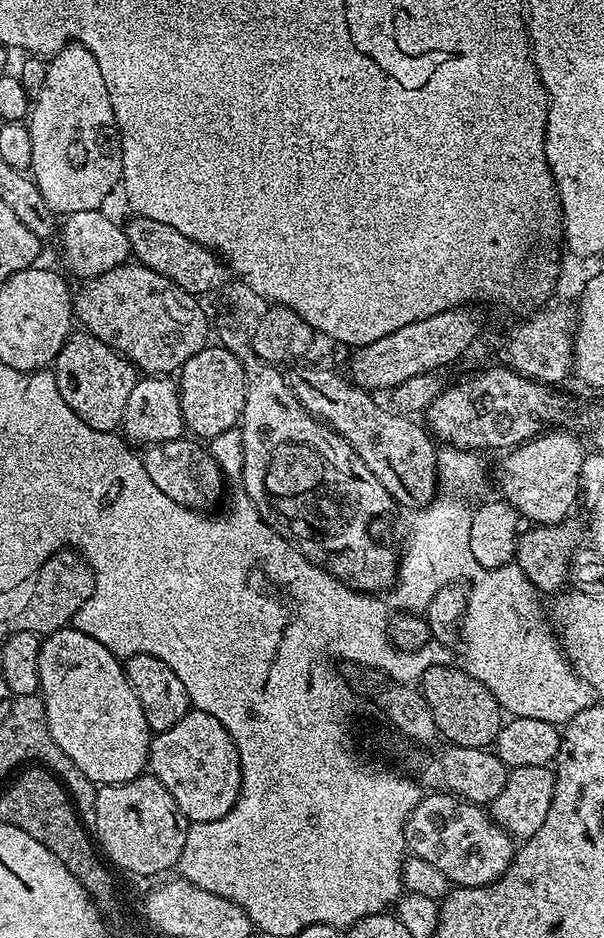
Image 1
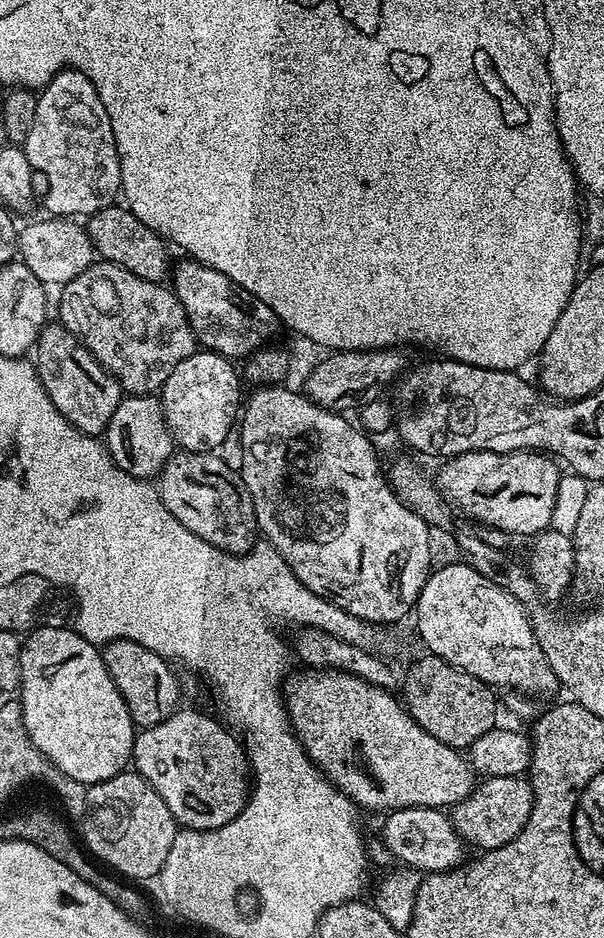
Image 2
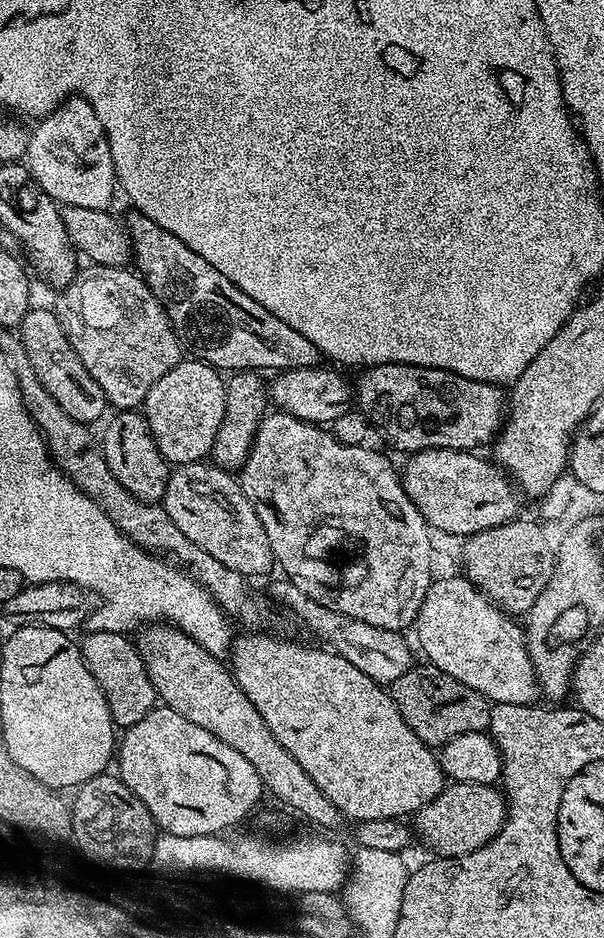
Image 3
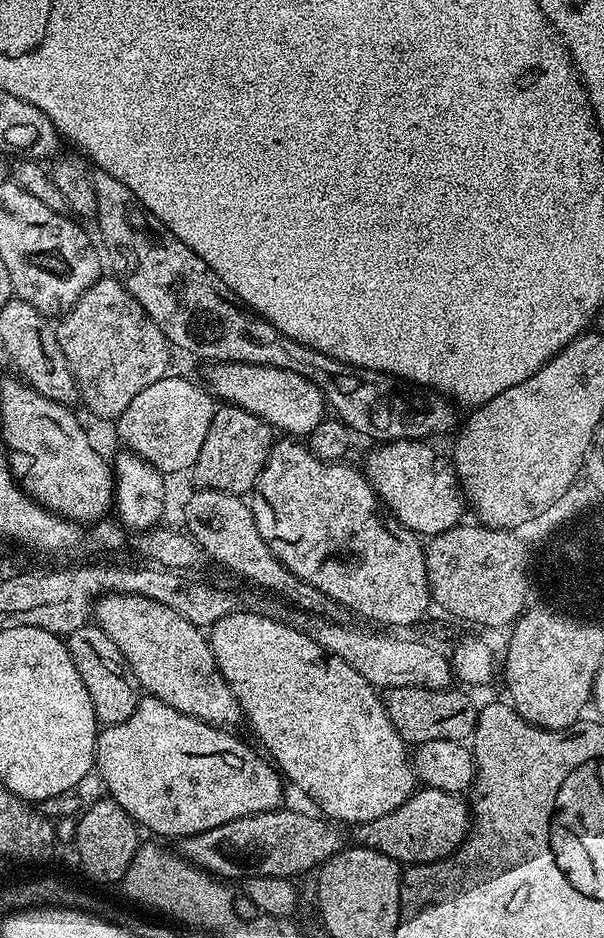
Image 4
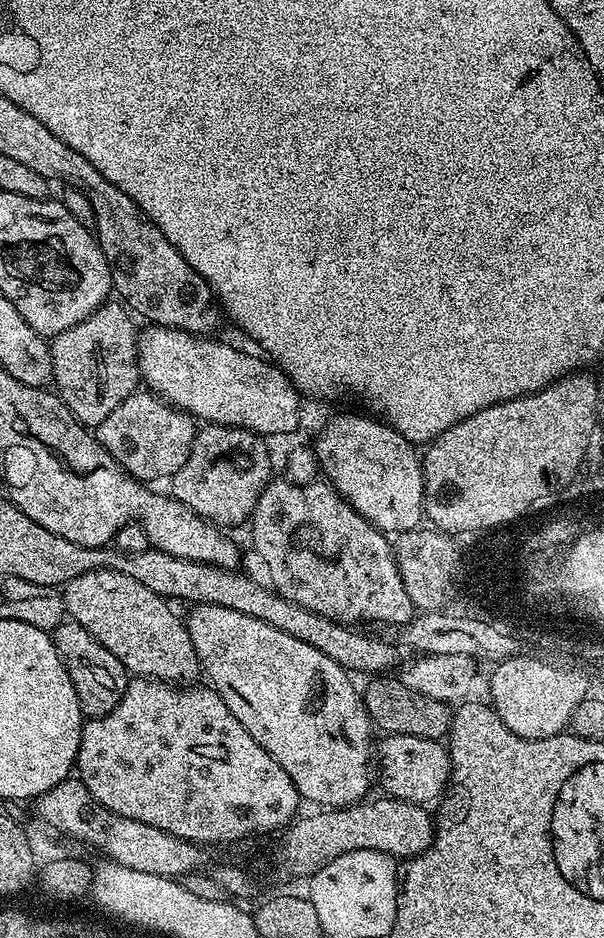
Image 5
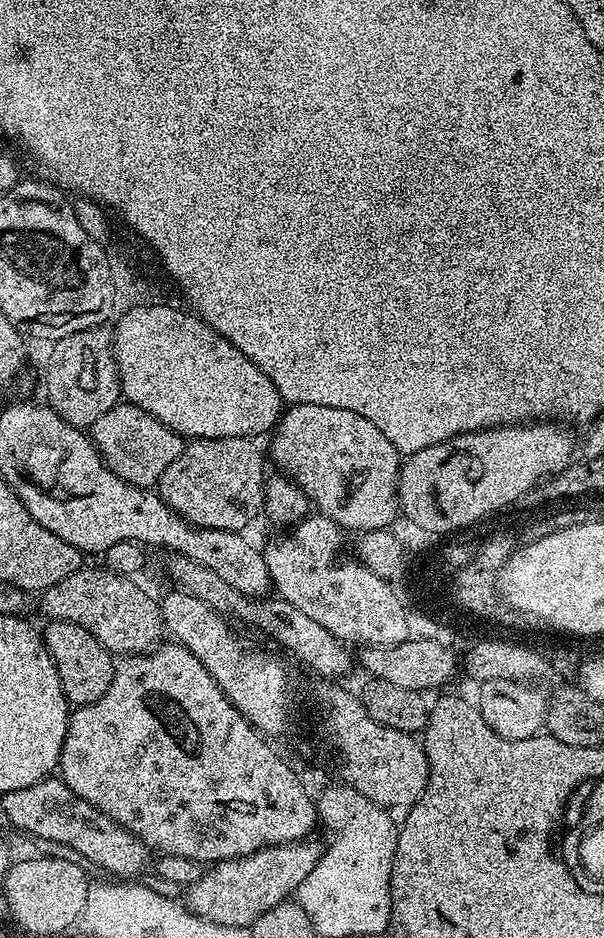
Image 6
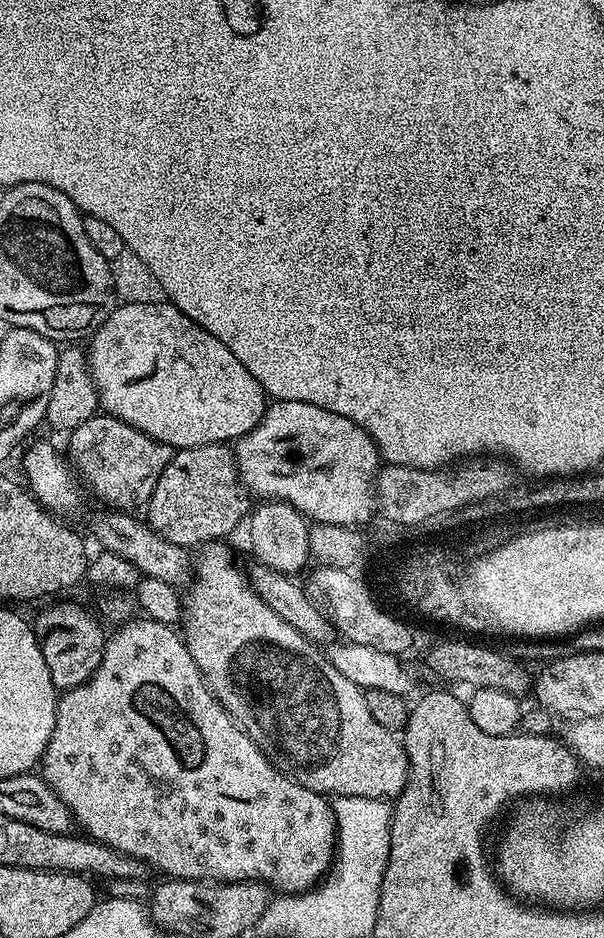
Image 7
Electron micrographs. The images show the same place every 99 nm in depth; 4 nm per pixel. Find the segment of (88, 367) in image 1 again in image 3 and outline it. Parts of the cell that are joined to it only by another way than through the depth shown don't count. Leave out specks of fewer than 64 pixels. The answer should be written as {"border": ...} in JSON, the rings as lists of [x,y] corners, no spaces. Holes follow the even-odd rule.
{"border":[[[29,307],[18,325],[18,335],[26,350],[26,358],[30,358],[30,366],[34,366],[34,374],[38,374],[38,382],[42,382],[50,398],[54,398],[54,402],[58,402],[58,406],[62,406],[62,410],[66,410],[66,414],[79,424],[95,425],[95,420],[106,409],[102,386],[90,378],[90,370],[86,370],[86,366],[82,366],[82,358],[74,354],[74,346],[70,346],[55,311],[51,307]]]}

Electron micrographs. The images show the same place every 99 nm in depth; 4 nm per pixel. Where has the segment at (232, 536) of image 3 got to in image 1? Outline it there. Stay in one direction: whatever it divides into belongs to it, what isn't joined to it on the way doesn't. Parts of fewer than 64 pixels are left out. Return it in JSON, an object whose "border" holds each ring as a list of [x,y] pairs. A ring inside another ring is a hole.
{"border":[[[192,438],[149,444],[142,452],[142,467],[146,470],[152,487],[162,490],[166,498],[187,508],[208,510],[211,504],[219,502],[220,495],[224,492],[226,477],[221,472],[218,461],[212,457],[211,451],[207,447],[199,446],[204,447]]]}

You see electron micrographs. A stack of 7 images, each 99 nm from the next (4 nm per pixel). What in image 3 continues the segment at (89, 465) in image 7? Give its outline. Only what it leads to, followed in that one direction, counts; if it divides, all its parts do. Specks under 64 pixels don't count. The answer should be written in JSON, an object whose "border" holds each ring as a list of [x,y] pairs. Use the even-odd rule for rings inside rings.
{"border":[[[184,358],[150,386],[142,405],[144,423],[169,465],[199,464],[211,453],[226,414],[225,383],[225,377],[212,365]]]}

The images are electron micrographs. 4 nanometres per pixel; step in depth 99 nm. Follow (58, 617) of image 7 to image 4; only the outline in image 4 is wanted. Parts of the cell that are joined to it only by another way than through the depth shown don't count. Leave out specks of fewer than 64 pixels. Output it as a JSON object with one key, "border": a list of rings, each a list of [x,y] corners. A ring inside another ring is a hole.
{"border":[[[89,622],[71,632],[66,643],[74,666],[78,666],[78,674],[82,674],[82,682],[86,682],[86,694],[90,694],[90,702],[94,702],[97,721],[104,726],[126,722],[140,705],[141,697],[136,696],[138,685],[134,674],[126,658],[122,658],[122,650],[114,646],[110,634],[102,631],[95,622]]]}

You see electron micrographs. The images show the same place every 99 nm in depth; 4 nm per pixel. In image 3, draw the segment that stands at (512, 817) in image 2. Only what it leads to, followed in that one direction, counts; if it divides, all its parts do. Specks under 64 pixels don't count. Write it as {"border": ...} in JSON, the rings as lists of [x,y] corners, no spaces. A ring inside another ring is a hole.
{"border":[[[449,783],[425,808],[415,813],[414,832],[441,857],[465,856],[499,834],[508,821],[508,801],[499,787],[491,784]]]}

